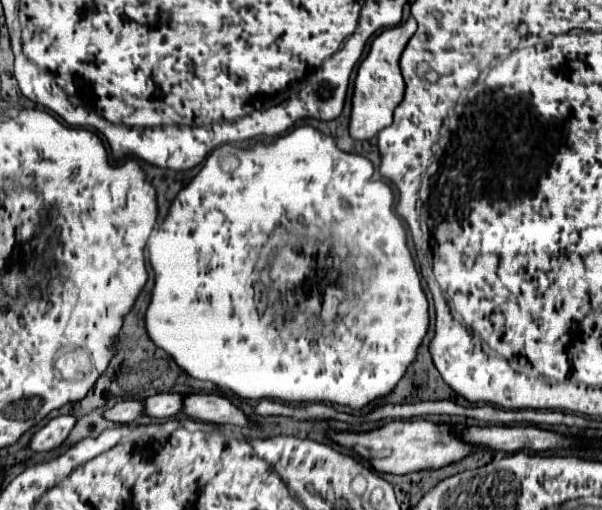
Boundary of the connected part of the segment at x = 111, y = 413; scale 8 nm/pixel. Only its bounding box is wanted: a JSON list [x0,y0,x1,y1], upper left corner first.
[103,401,143,423]

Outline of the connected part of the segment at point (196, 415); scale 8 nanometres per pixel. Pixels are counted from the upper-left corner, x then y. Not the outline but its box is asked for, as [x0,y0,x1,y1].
[183,395,247,425]

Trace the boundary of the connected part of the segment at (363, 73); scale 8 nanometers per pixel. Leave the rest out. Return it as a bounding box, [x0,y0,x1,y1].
[349,17,417,141]

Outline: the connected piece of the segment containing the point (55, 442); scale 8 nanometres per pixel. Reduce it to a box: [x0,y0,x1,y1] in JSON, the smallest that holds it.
[29,415,75,451]

